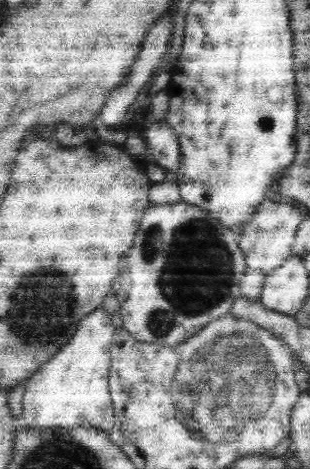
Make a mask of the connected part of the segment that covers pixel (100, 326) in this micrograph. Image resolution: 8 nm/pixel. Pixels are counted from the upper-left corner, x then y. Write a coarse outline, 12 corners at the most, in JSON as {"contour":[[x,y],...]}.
{"contour":[[102,306],[24,382],[23,427],[111,431]]}

